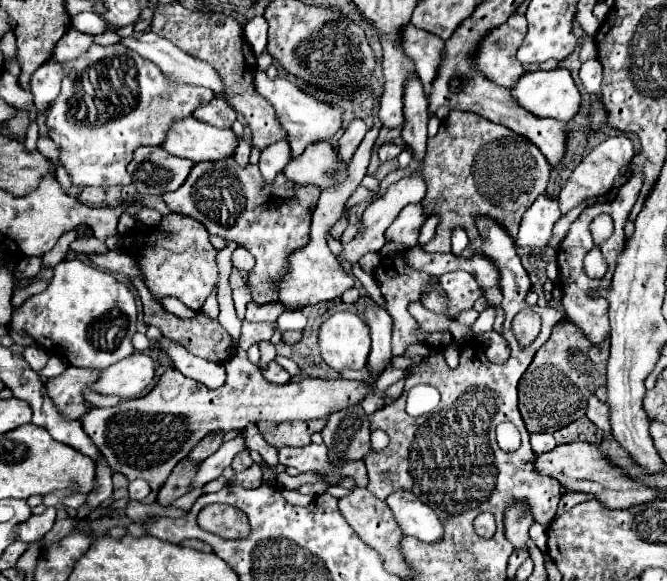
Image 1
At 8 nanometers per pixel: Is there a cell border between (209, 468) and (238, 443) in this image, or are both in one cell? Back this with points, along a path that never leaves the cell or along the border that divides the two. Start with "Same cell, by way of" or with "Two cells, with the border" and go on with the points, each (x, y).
Same cell, by way of (222, 455)

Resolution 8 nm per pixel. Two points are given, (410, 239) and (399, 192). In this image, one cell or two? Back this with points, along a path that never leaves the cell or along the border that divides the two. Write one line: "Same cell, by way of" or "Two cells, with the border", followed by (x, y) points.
Two cells, with the border (387, 242), (384, 233), (400, 214), (400, 211), (408, 205), (421, 203)

